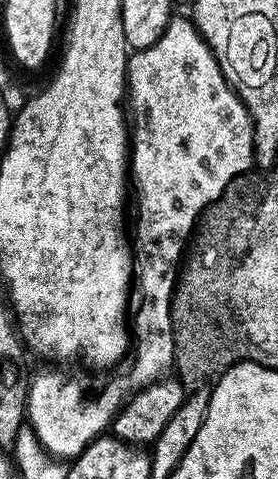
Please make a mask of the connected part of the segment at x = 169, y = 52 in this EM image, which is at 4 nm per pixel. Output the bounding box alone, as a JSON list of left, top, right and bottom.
[27,17,255,461]

